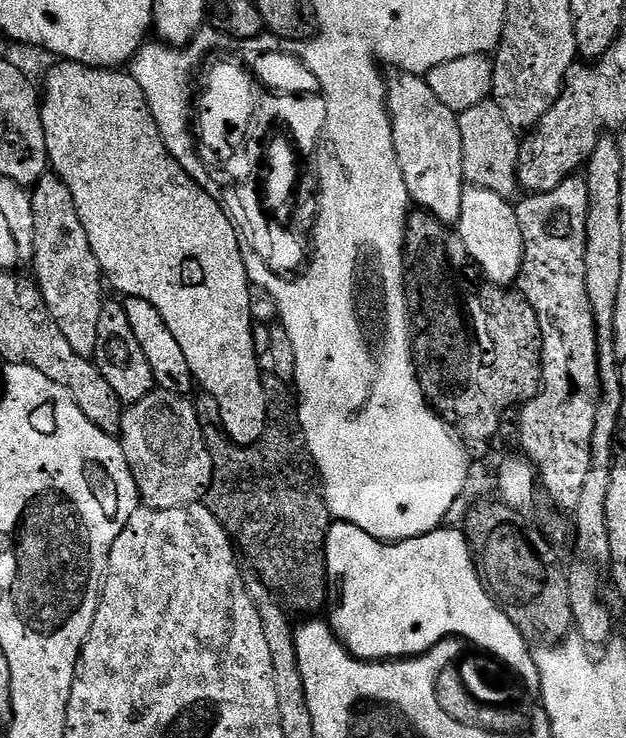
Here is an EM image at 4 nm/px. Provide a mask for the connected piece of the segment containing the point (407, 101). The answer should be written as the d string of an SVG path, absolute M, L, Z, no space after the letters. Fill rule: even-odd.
M396 74L393 80L387 81L386 99L388 117L392 120L394 150L411 203L443 224L455 225L462 214L462 194L466 187L457 113L438 102L424 76Z

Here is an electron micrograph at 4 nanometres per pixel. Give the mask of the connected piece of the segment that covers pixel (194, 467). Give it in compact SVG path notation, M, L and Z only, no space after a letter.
M153 390L146 398L142 398L137 404L131 405L131 407L125 411L124 417L120 419L118 436L120 445L124 447L126 462L130 466L130 474L134 474L134 482L140 491L140 499L147 507L157 508L158 510L174 510L175 508L185 508L187 504L201 503L201 501L207 497L208 488L212 485L212 456L208 452L207 442L204 441L204 428L200 424L200 419L196 413L195 403L193 403L189 397Z

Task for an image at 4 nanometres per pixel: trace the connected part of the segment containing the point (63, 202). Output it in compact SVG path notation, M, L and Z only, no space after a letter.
M45 174L30 193L34 206L34 250L30 261L34 283L50 310L50 318L58 326L58 330L62 330L66 342L70 342L74 354L95 357L98 346L98 318L106 303L106 284L102 279L98 258L94 258L94 250L90 250L90 238L86 238L86 230L82 230L82 218L78 218L74 198L66 182L62 182L55 174Z

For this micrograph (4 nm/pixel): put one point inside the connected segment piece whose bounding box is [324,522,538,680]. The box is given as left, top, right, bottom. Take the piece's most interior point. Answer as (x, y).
(391, 600)

